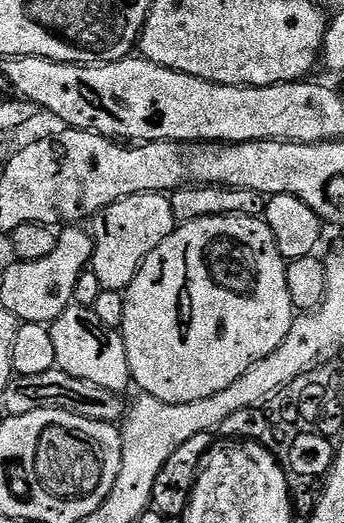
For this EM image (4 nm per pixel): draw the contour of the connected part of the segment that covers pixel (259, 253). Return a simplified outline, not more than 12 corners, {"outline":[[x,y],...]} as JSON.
{"outline":[[258,216],[180,223],[124,295],[134,387],[229,390],[291,329]]}

